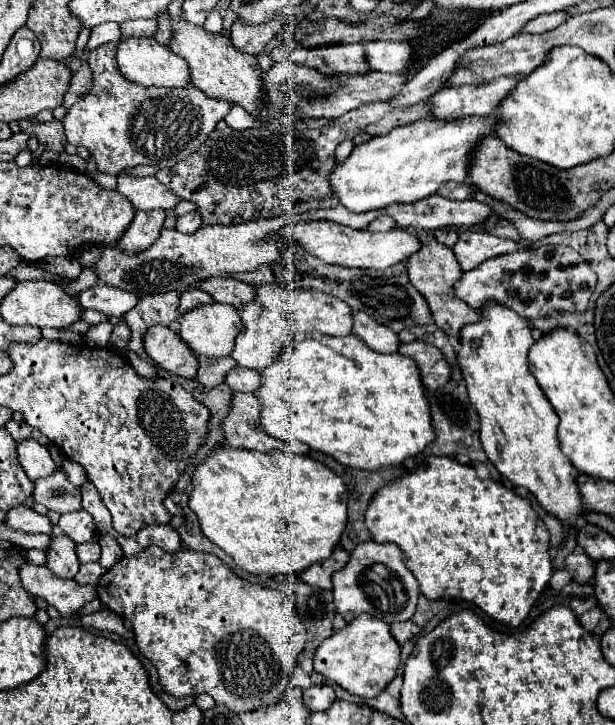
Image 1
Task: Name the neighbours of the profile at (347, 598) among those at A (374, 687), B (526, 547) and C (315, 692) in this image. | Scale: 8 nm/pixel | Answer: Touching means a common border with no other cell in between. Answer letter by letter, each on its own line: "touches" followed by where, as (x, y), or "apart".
A: touches (369, 614)
B: touches (404, 560)
C: apart

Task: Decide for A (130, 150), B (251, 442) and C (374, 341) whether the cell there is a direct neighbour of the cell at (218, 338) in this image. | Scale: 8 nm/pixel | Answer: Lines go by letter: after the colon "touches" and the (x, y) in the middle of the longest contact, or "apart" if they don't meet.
A: apart
B: apart
C: apart

